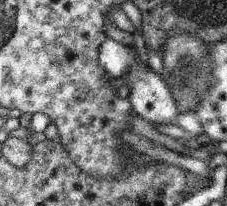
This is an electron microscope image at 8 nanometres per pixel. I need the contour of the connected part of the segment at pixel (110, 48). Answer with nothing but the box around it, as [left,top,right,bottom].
[99,39,138,78]

